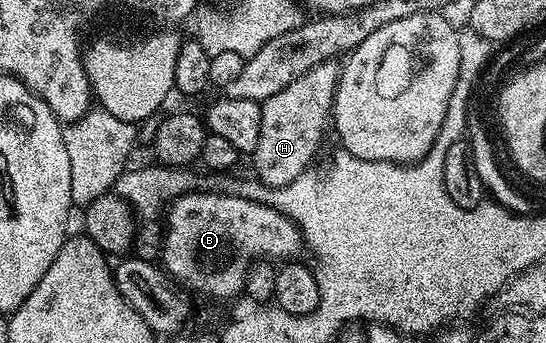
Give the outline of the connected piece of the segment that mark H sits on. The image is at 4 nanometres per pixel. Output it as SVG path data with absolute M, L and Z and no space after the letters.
M338 59L326 60L313 66L313 70L305 70L301 78L289 82L289 86L277 90L277 94L262 101L261 138L257 138L253 153L254 175L260 184L267 188L289 186L289 182L312 167L311 159L318 154L323 131L329 128L333 116L340 71Z

